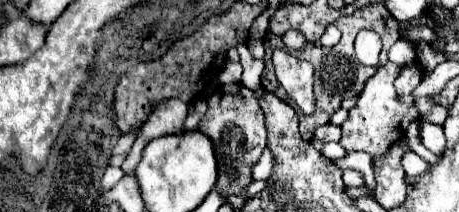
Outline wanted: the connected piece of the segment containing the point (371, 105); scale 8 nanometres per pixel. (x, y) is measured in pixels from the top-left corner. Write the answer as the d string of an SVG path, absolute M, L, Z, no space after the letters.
M388 62L382 66L364 86L362 94L358 96L356 106L348 112L348 120L342 124L342 140L340 144L346 150L362 150L368 152L372 158L378 154L384 154L392 144L396 144L400 138L404 138L404 132L409 124L418 119L419 112L416 105L406 105L400 102L396 90L394 90L394 80L398 78L402 66Z

